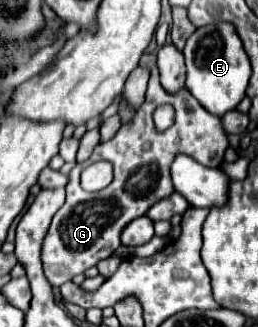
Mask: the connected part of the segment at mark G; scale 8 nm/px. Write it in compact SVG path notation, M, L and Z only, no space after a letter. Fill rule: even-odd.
M144 54L140 58L140 66L150 70L144 104L136 110L134 118L116 132L114 138L110 138L108 142L100 142L94 148L92 156L86 162L76 164L68 174L70 180L66 184L66 202L52 218L52 224L42 240L42 270L52 286L62 286L76 274L82 274L104 258L110 258L110 254L120 246L120 234L124 226L134 218L144 216L154 202L172 194L170 164L174 162L176 154L188 154L196 162L212 168L220 168L224 162L228 138L224 130L220 130L220 118L204 110L196 102L196 98L188 94L186 88L174 94L166 92L160 84L154 54ZM160 104L172 104L176 110L174 126L164 132L158 132L152 122L152 112ZM98 160L108 160L116 166L114 180L110 182L110 186L96 192L94 196L86 196L86 192L80 188L80 172L84 170L84 166Z

